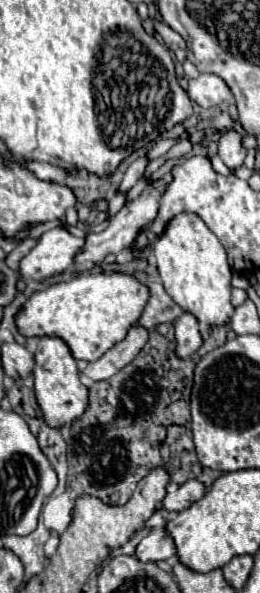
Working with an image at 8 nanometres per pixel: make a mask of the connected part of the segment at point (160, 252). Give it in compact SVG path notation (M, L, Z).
M181 213L169 219L165 231L155 239L153 253L157 271L169 297L183 309L197 317L199 323L225 325L233 315L231 305L231 267L219 239L203 223L199 215Z

